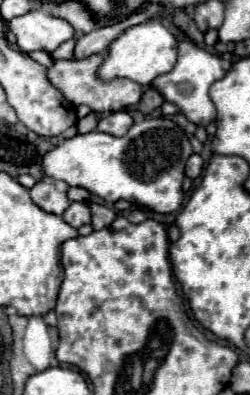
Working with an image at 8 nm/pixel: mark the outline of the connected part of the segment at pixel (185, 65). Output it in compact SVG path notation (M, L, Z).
M180 38L178 40L178 62L176 66L168 72L168 74L160 74L160 78L152 80L152 88L158 90L162 94L164 100L172 102L174 106L178 106L178 110L194 124L198 126L208 126L210 122L214 122L216 118L216 108L208 96L208 88L224 78L224 74L230 70L232 62L226 56L218 56L218 54L210 54L204 48L198 48L194 42Z

